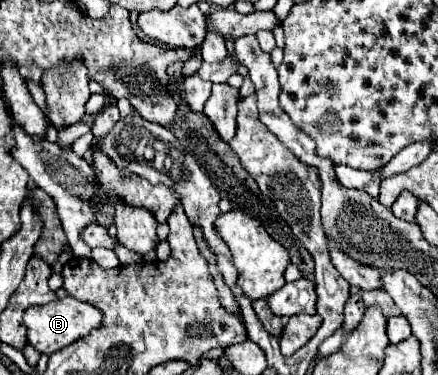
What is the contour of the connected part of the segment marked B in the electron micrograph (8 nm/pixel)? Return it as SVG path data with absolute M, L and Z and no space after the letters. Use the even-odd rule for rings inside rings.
M66 296L62 300L56 300L54 304L28 308L26 314L24 314L24 324L28 328L28 344L32 344L38 352L50 356L56 350L70 346L74 340L88 336L94 328L100 328L102 312L98 308L94 308L92 304L74 300L72 296Z

